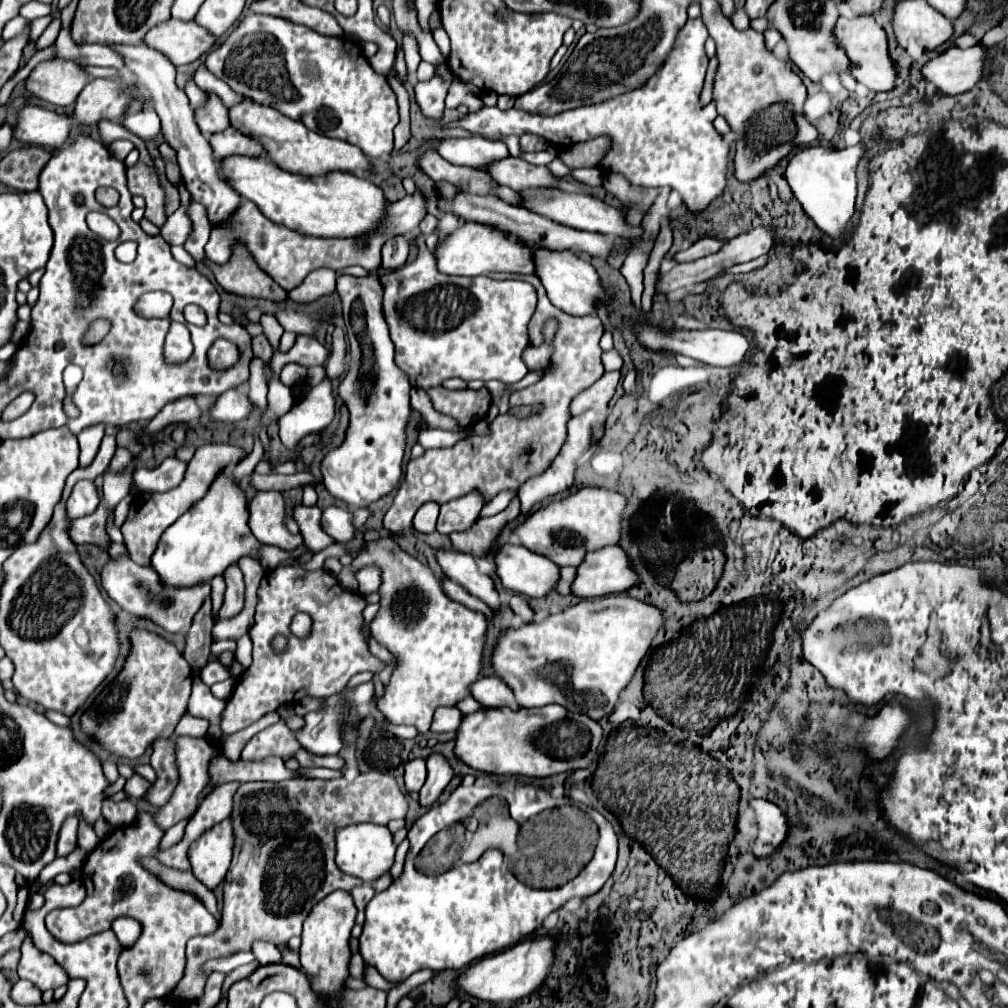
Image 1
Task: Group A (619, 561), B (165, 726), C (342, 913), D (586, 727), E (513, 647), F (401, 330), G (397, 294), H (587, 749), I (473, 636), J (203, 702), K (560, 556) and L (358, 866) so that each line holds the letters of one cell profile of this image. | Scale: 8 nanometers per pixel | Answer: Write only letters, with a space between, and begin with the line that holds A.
A
B
C
D H
E
F G
I
J
K
L

